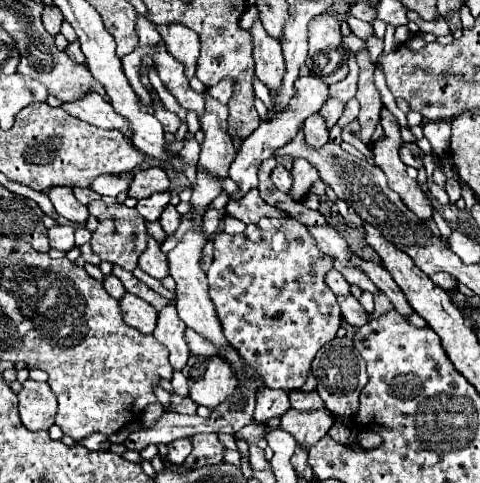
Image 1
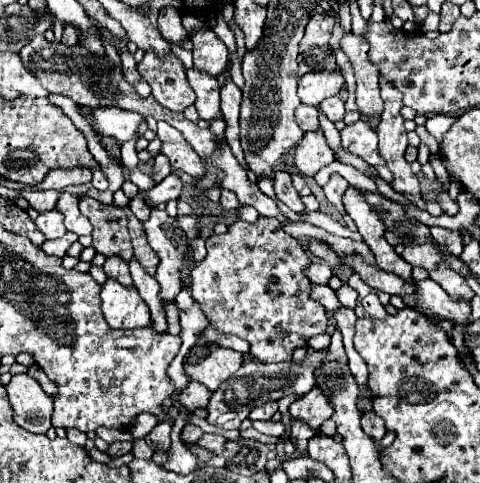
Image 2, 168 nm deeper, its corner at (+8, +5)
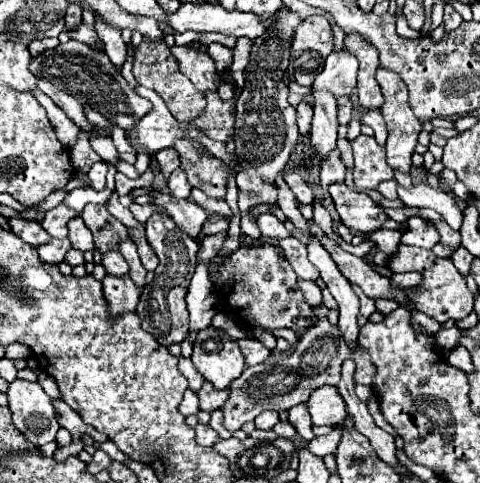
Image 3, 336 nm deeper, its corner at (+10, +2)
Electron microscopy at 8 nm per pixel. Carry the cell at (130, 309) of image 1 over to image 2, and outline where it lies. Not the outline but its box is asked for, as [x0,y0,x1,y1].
[101,278,151,328]

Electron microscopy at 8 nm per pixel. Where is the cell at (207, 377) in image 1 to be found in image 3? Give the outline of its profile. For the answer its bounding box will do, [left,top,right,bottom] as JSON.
[191,327,245,389]

